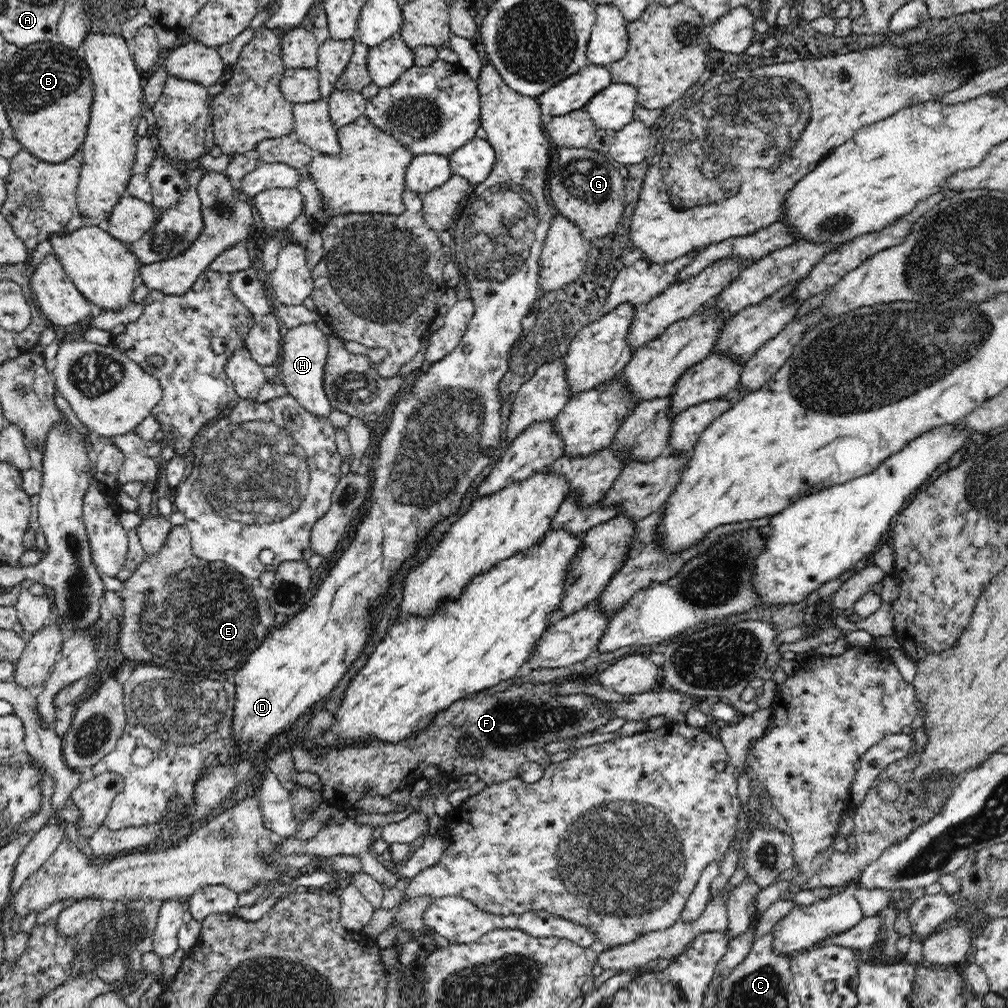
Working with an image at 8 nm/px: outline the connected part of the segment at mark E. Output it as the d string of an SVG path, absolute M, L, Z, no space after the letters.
M185 524L172 527L164 547L138 566L135 574L124 582L119 596L124 604L124 616L120 619L118 644L125 658L138 664L172 668L192 675L226 674L241 666L269 634L259 624L257 602L241 572L228 564L209 563L196 557L191 548L191 532Z

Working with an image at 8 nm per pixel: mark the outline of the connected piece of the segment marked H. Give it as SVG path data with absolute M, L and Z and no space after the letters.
M316 323L300 324L284 332L279 374L288 394L292 395L306 410L318 417L329 416L332 405L324 388L324 369L328 361L328 336Z

